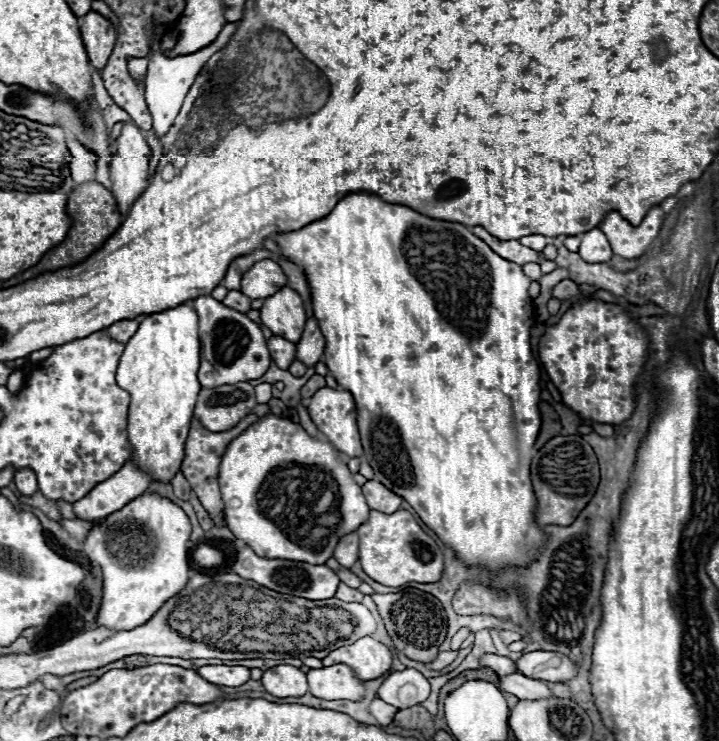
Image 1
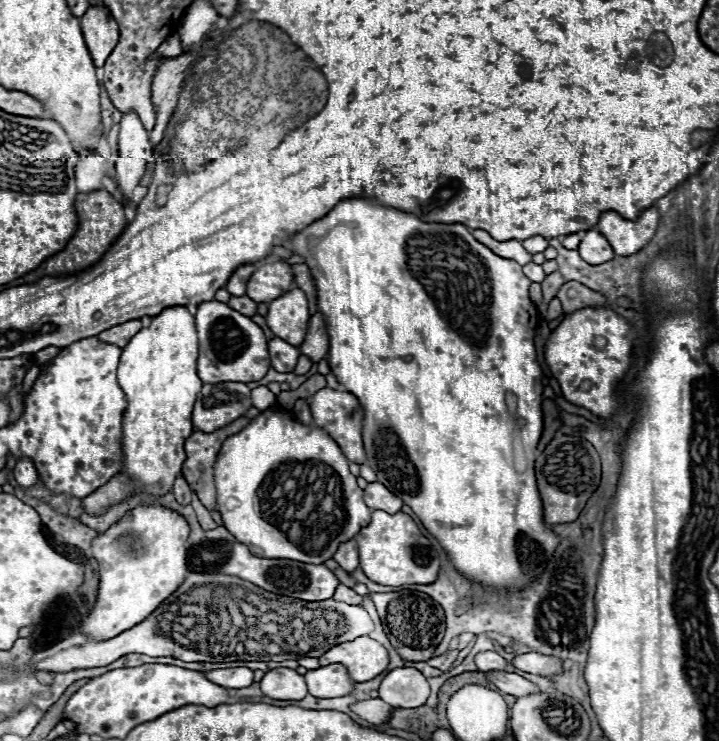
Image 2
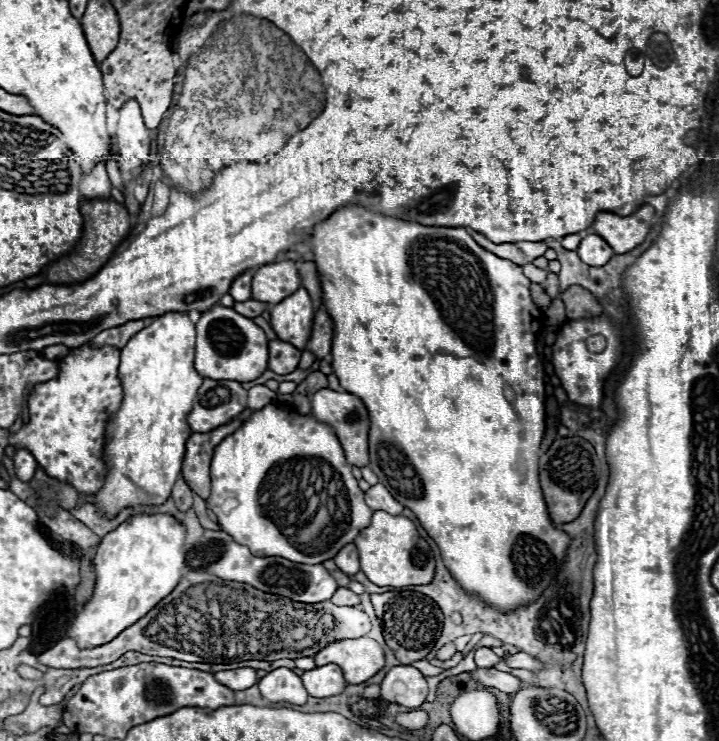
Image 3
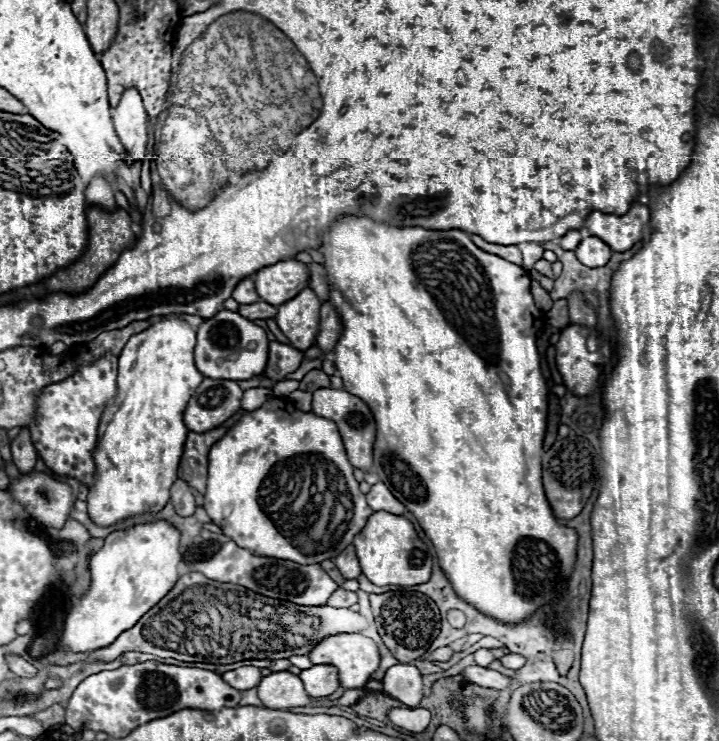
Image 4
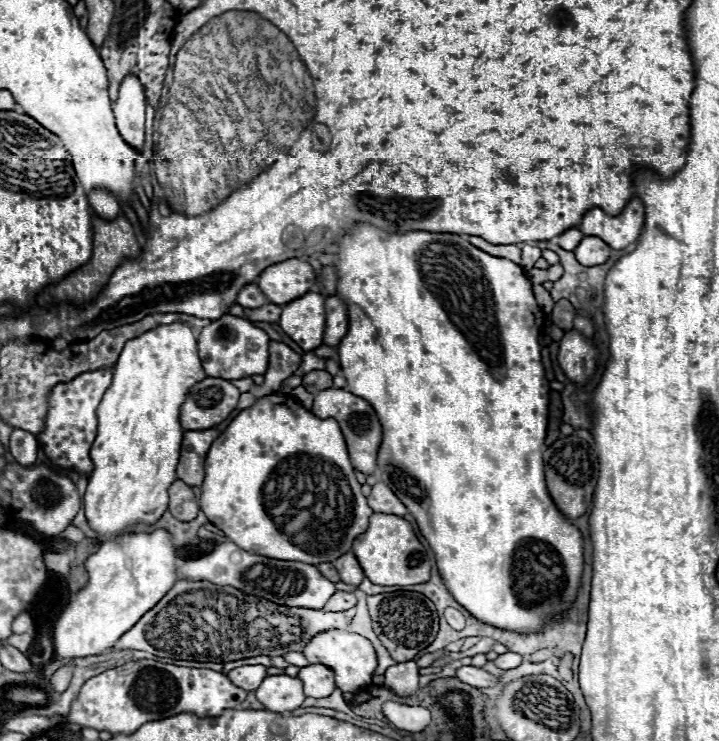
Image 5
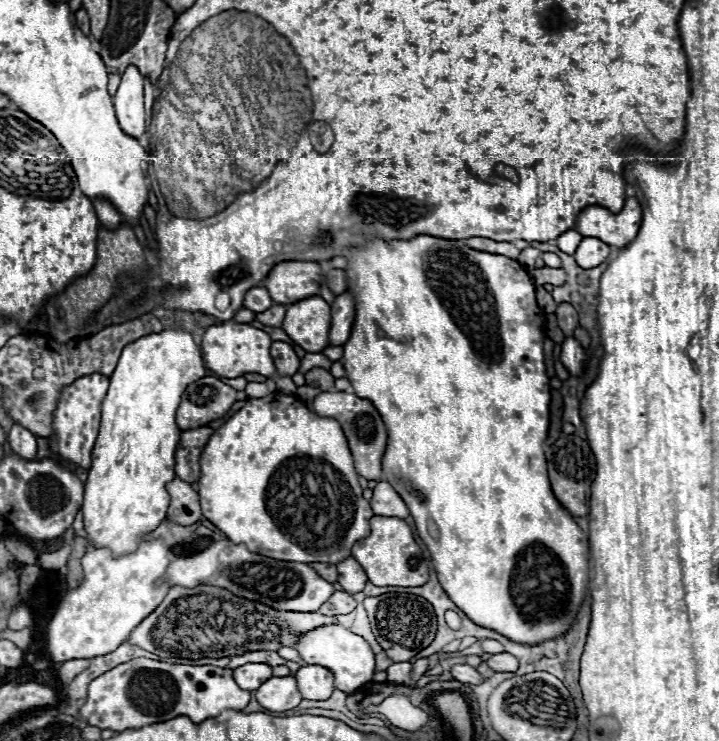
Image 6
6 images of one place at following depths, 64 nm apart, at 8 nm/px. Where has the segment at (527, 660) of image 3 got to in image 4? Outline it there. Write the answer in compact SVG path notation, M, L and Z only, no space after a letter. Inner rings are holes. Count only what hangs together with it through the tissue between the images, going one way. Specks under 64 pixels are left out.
M506 654L504 658L500 658L500 662L506 666L506 668L512 668L512 670L518 670L526 664L526 658L522 654Z

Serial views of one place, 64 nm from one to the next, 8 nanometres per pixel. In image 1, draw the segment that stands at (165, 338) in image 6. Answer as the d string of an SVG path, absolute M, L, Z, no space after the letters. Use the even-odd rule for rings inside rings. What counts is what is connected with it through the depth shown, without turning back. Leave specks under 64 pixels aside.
M188 304L162 310L158 314L148 314L136 334L126 342L126 350L118 366L118 386L130 392L130 412L128 412L128 440L132 444L132 460L158 482L170 482L180 470L184 458L184 442L188 436L192 410L200 392L196 378L200 366L200 340L198 340L198 314Z

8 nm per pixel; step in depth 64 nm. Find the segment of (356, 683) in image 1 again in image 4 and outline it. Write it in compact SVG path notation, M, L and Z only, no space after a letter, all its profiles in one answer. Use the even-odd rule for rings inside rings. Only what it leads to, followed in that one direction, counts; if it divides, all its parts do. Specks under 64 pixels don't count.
M318 664L318 666L312 666L308 670L302 670L300 678L304 682L306 692L312 698L330 696L332 692L336 692L340 688L338 670L336 670L336 666L330 666L330 664Z

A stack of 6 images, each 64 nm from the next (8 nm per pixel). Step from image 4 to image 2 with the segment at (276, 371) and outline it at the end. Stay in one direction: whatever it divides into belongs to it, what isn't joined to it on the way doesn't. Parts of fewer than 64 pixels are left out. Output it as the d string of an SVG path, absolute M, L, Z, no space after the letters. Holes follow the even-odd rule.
M274 338L268 342L268 350L270 350L270 360L272 360L272 368L278 372L292 372L298 358L300 358L300 350L292 344L288 344L282 338Z

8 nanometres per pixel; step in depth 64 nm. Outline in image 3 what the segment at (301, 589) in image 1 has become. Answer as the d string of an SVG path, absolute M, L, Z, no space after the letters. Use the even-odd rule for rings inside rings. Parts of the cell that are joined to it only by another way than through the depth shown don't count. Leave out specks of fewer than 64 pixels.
M230 542L226 546L224 556L218 562L210 564L206 572L224 580L248 582L250 586L256 586L262 592L286 596L296 602L308 602L308 604L330 600L338 588L336 580L328 574L328 570L322 564L298 564L284 558L258 558L258 556L252 556L246 546L240 546L236 542Z

